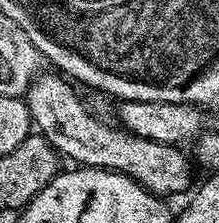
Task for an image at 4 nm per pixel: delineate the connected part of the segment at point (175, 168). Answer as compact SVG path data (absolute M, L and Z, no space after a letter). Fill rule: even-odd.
M45 72L40 74L26 92L25 101L34 127L64 159L66 156L73 160L69 162L77 166L121 172L142 184L148 192L162 198L177 196L189 187L194 187L194 165L191 160L189 165L188 158L181 153L182 149L178 145L139 138L122 127L112 128L111 125L104 124L99 117L89 113L88 106L76 92L78 89L68 79L59 74L52 75L48 76Z

